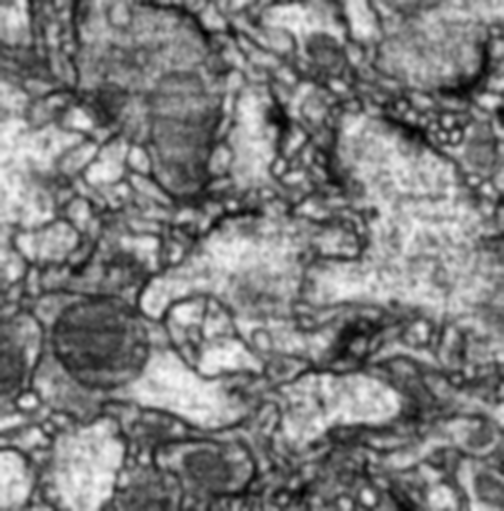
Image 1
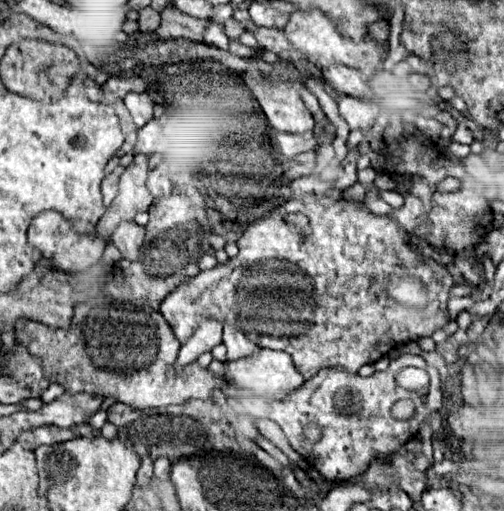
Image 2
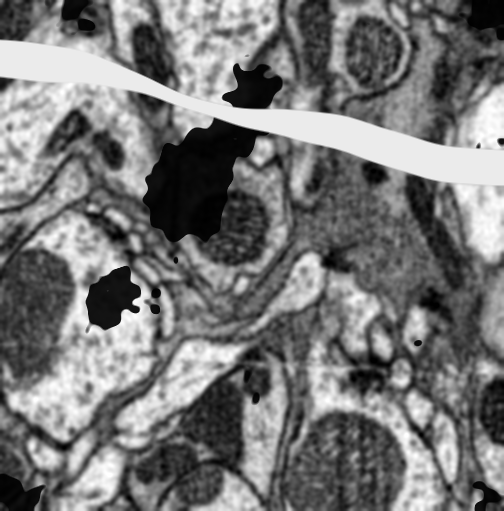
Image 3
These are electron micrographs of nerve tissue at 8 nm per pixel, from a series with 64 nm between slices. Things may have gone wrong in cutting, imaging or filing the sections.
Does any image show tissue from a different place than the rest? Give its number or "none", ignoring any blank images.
3

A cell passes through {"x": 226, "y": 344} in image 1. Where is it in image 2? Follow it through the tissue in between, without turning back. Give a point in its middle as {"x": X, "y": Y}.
{"x": 272, "y": 375}

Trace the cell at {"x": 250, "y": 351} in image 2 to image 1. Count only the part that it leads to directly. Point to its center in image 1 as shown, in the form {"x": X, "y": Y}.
{"x": 217, "y": 322}

